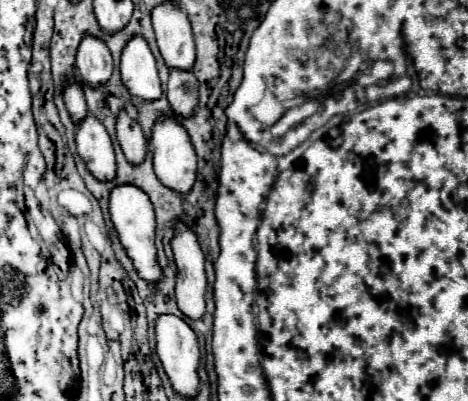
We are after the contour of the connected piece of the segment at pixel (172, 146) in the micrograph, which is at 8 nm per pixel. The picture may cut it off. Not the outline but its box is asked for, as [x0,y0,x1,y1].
[150,118,196,192]

